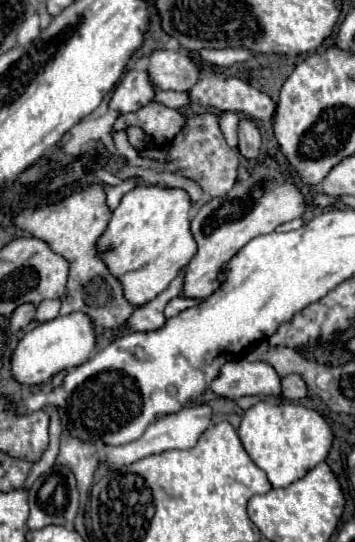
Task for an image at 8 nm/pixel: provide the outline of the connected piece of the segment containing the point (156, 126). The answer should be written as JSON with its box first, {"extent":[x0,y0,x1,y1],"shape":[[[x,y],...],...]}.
{"extent":[114,101,186,147],"shape":[[[150,101],[146,107],[142,107],[136,113],[120,115],[114,123],[114,131],[126,129],[128,125],[136,125],[136,127],[144,129],[146,135],[154,137],[154,143],[168,147],[172,143],[176,131],[180,131],[180,127],[184,123],[186,123],[186,117],[182,117],[176,109]]]}

